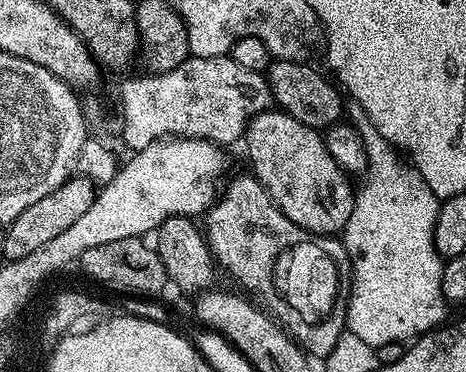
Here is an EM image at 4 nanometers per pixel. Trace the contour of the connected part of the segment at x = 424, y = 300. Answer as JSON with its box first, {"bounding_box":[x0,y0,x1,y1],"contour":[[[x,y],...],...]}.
{"bounding_box":[341,98,449,348],"contour":[[[348,98],[344,104],[344,114],[358,131],[367,155],[367,167],[363,172],[366,179],[361,187],[358,186],[353,211],[341,234],[341,242],[351,263],[351,293],[347,295],[345,322],[346,328],[362,341],[373,348],[379,348],[387,343],[403,343],[423,336],[444,324],[448,318],[449,305],[441,291],[444,260],[439,256],[433,239],[441,201],[433,195],[415,167],[377,131],[361,103]]]}

